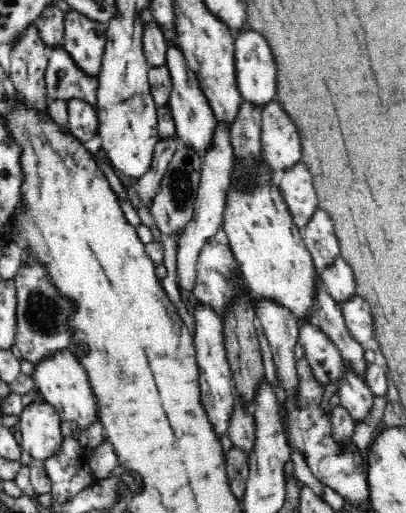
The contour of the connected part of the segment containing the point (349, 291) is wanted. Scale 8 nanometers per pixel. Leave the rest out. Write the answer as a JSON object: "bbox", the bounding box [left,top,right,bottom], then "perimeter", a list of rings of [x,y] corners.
{"bbox":[320,256,357,306],"perimeter":[[[342,256],[335,258],[333,265],[320,274],[320,279],[327,293],[340,306],[343,302],[351,300],[357,292],[353,272],[351,272],[351,268],[347,266],[347,262],[343,260]]]}

